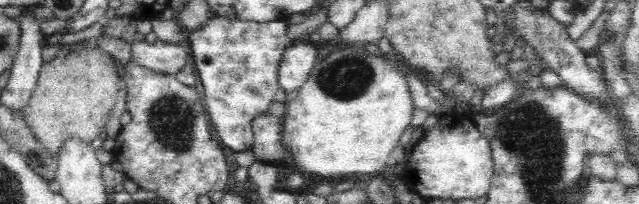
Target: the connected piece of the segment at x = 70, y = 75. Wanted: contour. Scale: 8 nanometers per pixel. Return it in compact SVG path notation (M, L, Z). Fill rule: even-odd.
M100 48L81 49L69 57L42 65L37 85L22 117L41 148L57 160L65 142L73 138L90 144L105 130L119 95L119 81L123 79L119 63Z

